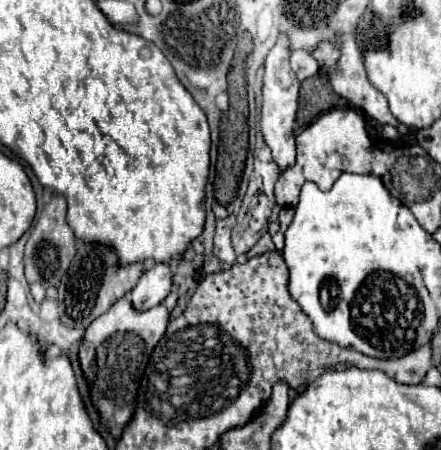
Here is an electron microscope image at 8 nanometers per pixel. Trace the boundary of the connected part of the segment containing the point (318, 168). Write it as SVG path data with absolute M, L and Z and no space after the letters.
M342 108L342 110L324 112L316 122L304 128L296 136L296 150L298 150L296 162L286 170L282 170L276 180L276 202L280 206L296 206L304 182L314 182L316 186L320 186L320 190L330 190L342 172L376 174L384 182L386 180L390 182L392 178L390 170L396 158L404 156L408 146L384 144L384 150L376 148L366 134L362 116L356 114L352 108Z

